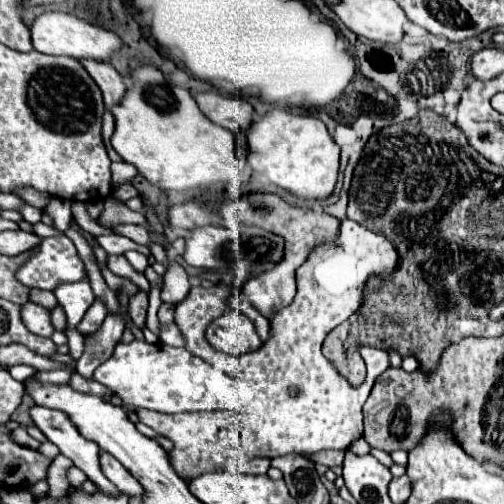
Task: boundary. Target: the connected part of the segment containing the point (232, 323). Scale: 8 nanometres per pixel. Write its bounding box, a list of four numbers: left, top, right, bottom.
[204,309,262,357]

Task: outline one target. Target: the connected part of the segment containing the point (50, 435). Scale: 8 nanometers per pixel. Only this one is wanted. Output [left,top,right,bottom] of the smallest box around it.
[30,405,120,493]

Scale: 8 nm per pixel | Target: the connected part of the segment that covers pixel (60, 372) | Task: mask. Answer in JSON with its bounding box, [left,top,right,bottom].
[34,367,72,385]

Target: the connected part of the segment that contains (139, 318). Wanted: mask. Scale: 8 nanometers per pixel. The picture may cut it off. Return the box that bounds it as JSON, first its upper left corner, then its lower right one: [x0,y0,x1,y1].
[128,291,148,329]

